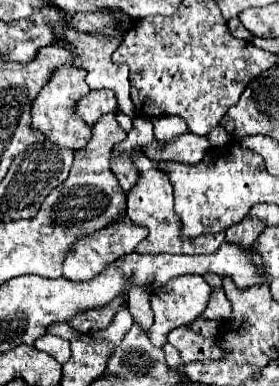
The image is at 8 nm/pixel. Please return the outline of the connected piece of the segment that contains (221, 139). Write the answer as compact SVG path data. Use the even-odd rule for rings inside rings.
M217 126L217 128L213 128L213 130L209 132L207 140L211 142L213 148L223 148L231 138L229 138L229 134L227 134L227 130L225 130L223 126Z

